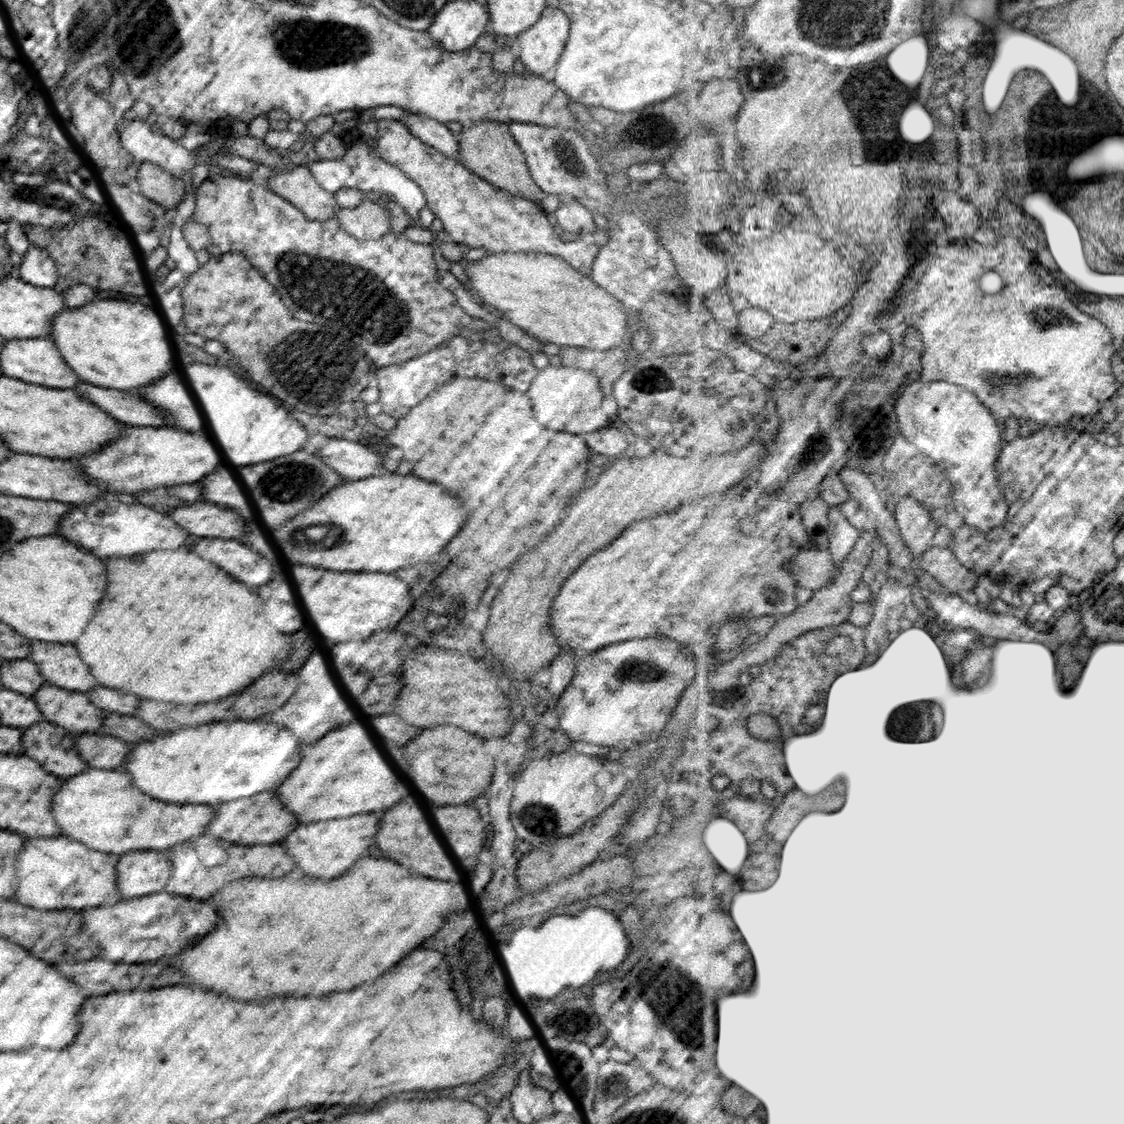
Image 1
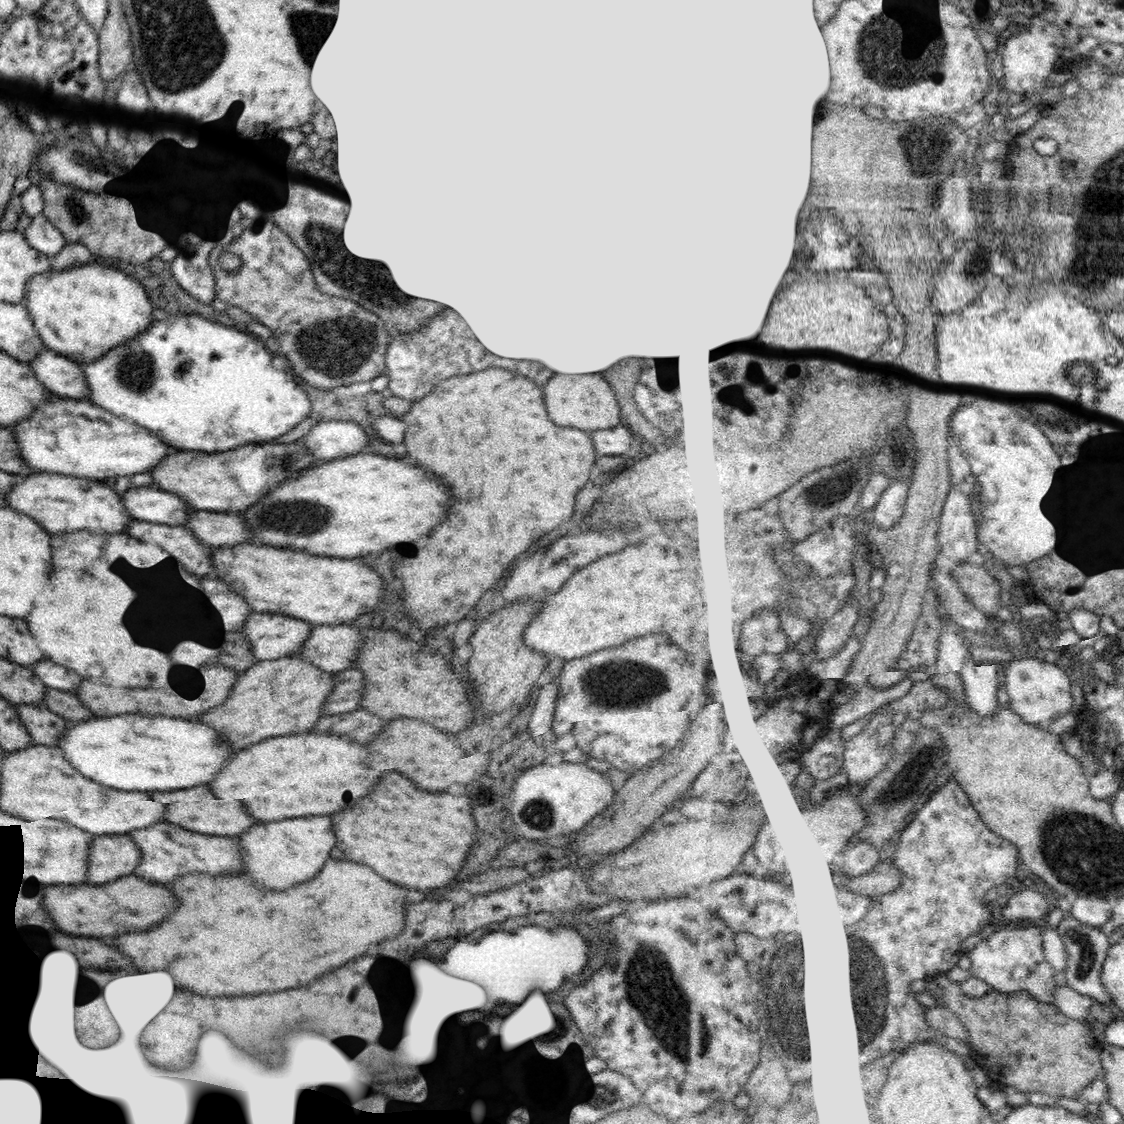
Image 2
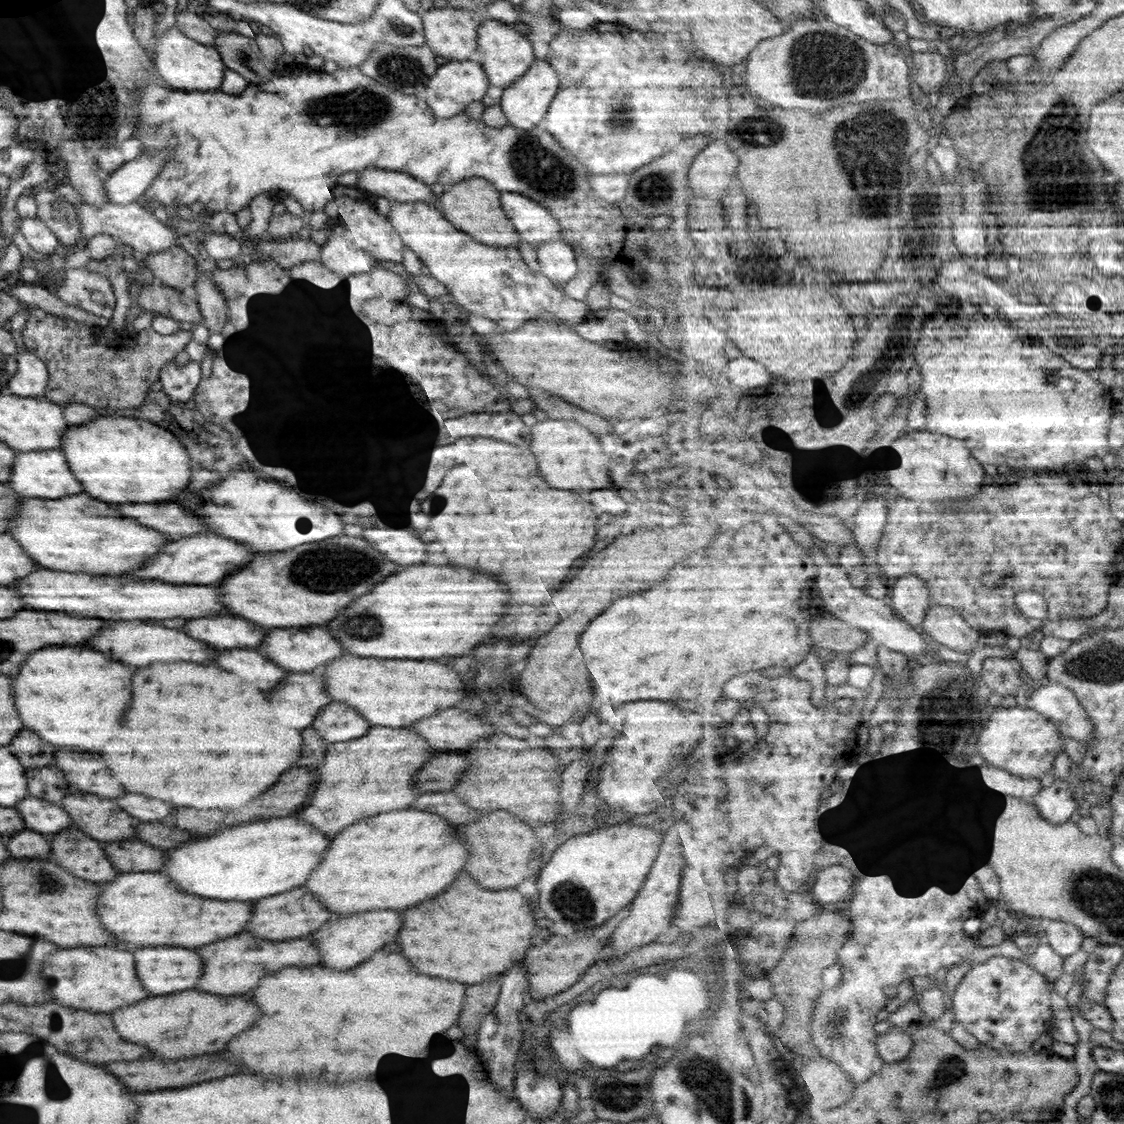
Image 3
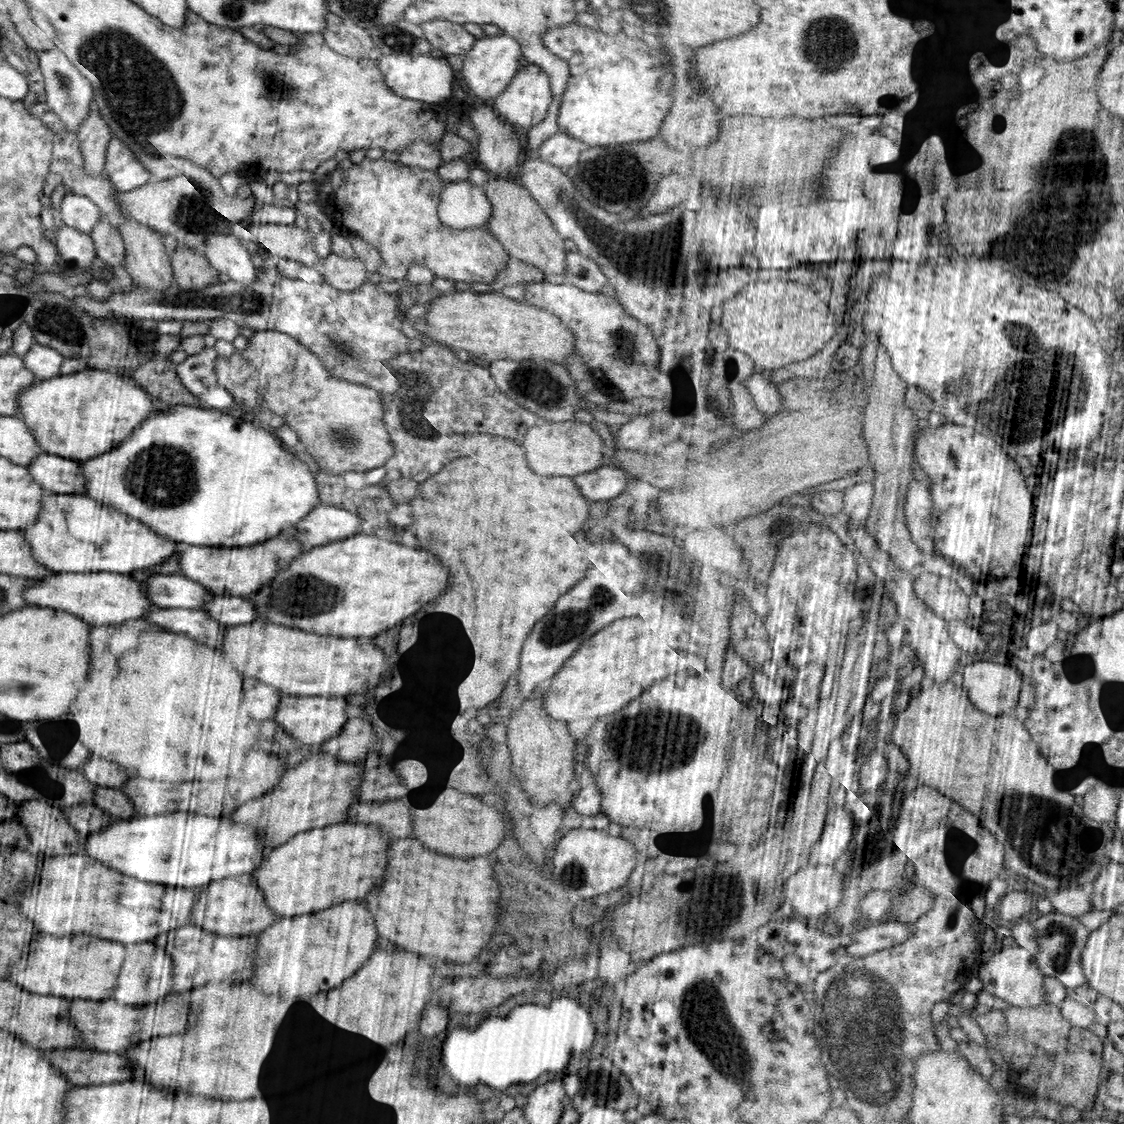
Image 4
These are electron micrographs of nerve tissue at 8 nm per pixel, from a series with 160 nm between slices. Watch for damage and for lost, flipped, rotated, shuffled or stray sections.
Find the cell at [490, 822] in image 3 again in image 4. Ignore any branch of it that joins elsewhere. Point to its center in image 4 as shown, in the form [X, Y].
[472, 829]

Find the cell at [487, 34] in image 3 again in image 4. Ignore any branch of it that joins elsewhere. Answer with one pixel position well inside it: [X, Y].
[488, 67]

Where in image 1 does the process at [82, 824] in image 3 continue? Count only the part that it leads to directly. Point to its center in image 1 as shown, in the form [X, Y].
[70, 710]

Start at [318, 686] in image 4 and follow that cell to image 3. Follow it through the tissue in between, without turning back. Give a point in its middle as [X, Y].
[393, 693]

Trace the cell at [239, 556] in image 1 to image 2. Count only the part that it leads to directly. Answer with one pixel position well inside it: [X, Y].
[193, 557]

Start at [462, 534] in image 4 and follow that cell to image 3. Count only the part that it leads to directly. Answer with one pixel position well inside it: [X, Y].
[489, 516]

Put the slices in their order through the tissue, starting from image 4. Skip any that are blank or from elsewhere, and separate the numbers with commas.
4, 2, 1, 3

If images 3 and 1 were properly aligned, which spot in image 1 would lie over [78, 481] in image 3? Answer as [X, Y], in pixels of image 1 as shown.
[85, 373]

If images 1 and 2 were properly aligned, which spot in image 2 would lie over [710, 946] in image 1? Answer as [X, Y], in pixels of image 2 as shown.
[701, 959]

